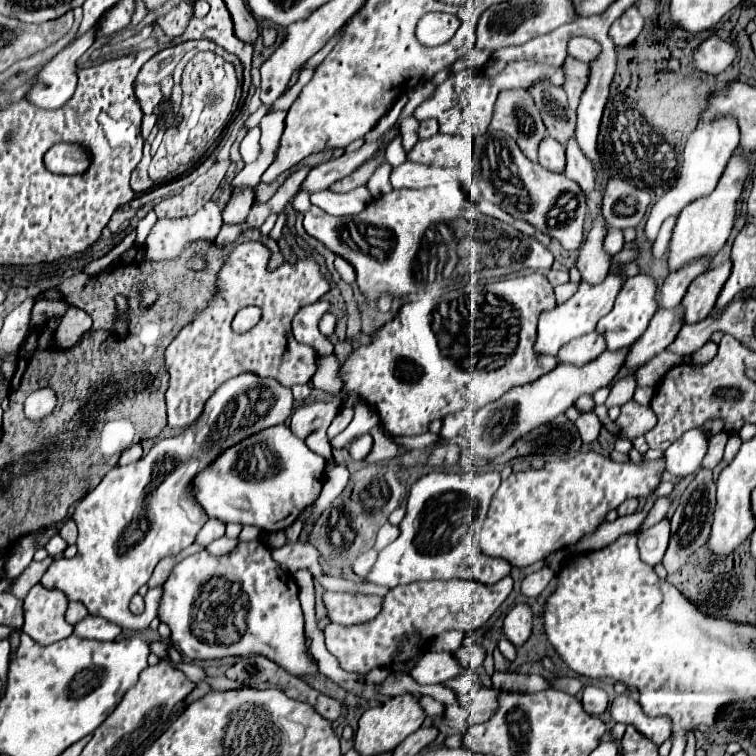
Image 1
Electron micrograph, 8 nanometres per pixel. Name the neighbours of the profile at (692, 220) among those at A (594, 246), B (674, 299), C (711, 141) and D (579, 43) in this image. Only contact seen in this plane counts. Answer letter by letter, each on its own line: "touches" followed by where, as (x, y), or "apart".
A: apart
B: touches (689, 265)
C: touches (714, 187)
D: apart

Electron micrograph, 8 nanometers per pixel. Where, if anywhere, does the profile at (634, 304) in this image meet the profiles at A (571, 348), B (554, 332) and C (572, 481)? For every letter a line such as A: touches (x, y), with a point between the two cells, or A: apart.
A: touches (601, 337)
B: touches (612, 304)
C: apart

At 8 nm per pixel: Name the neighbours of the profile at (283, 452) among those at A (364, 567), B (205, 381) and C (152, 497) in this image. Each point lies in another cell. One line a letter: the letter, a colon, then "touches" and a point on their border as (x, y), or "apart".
A: apart
B: apart
C: touches (214, 459)

